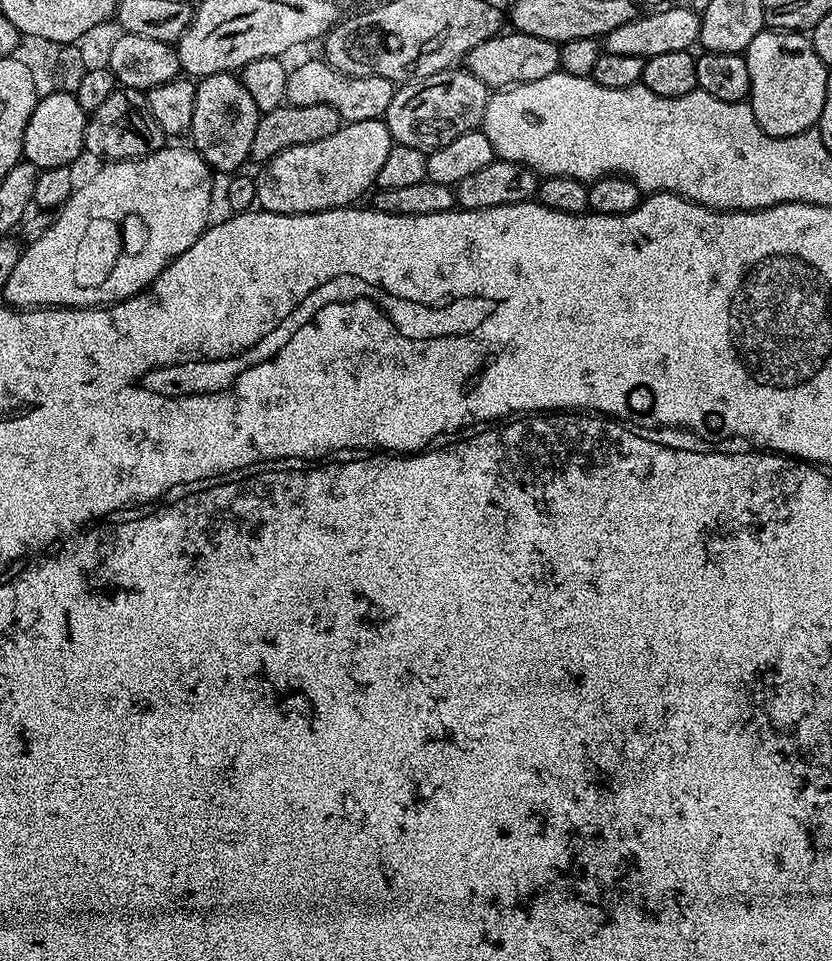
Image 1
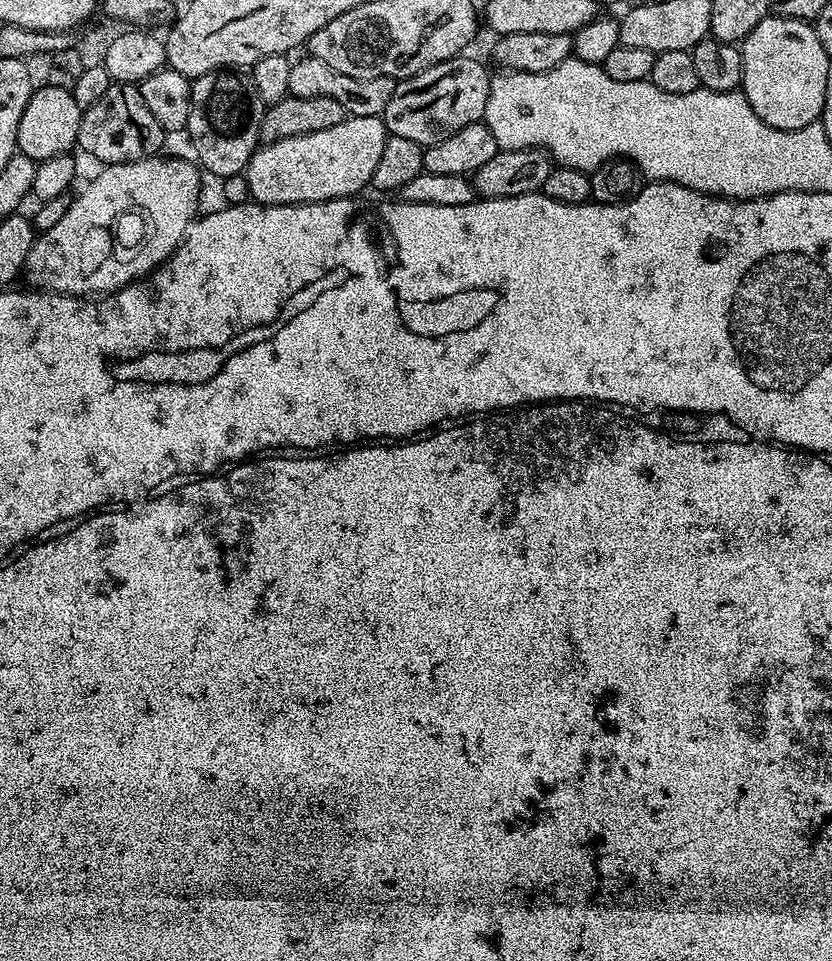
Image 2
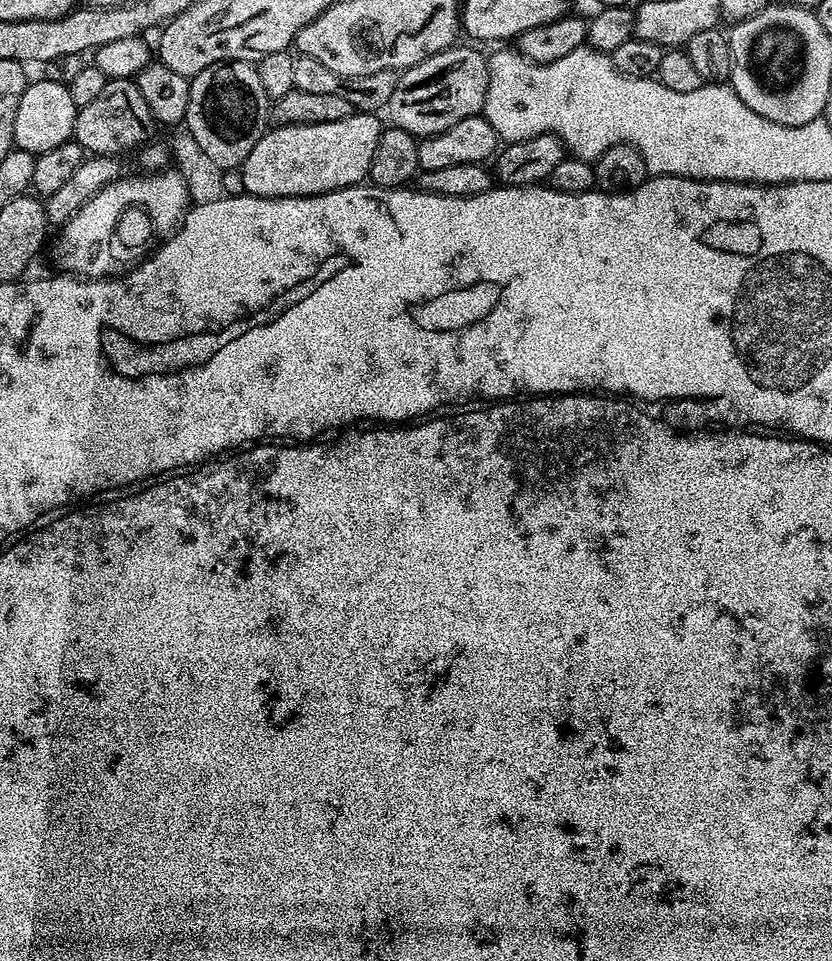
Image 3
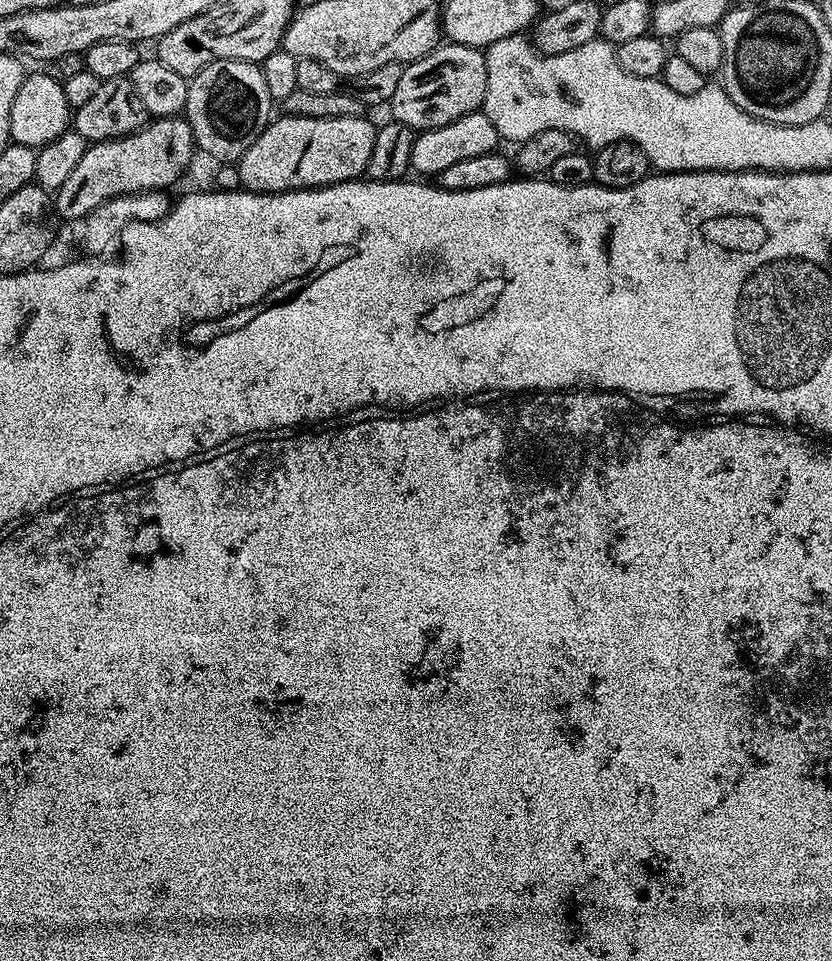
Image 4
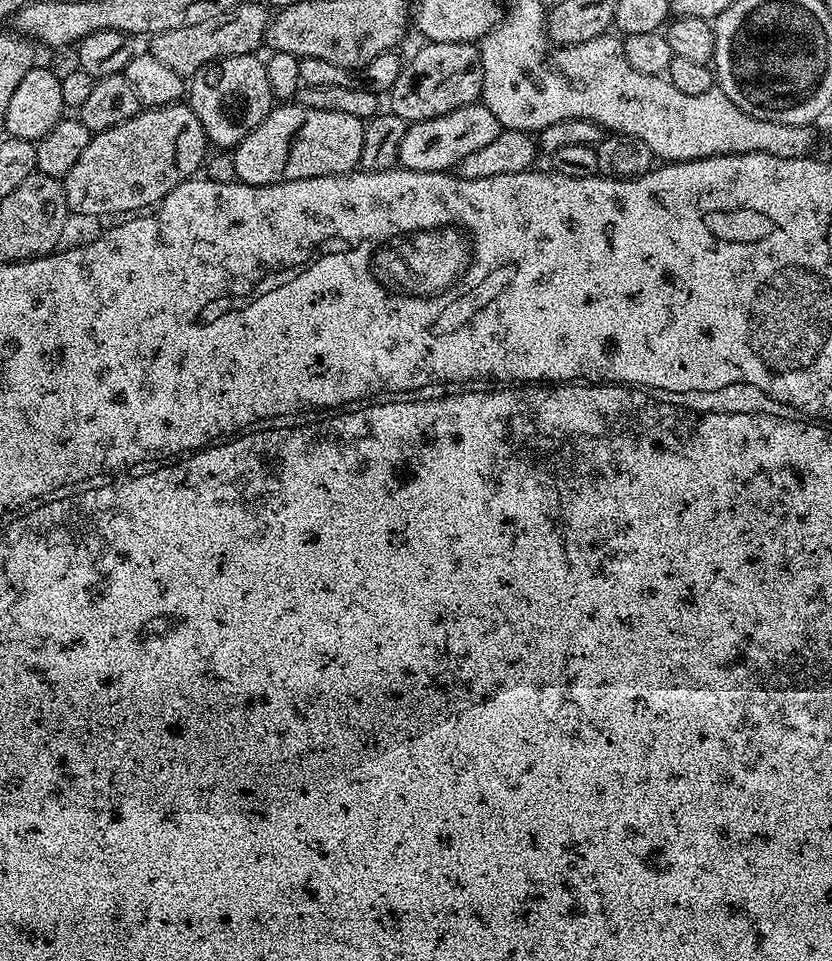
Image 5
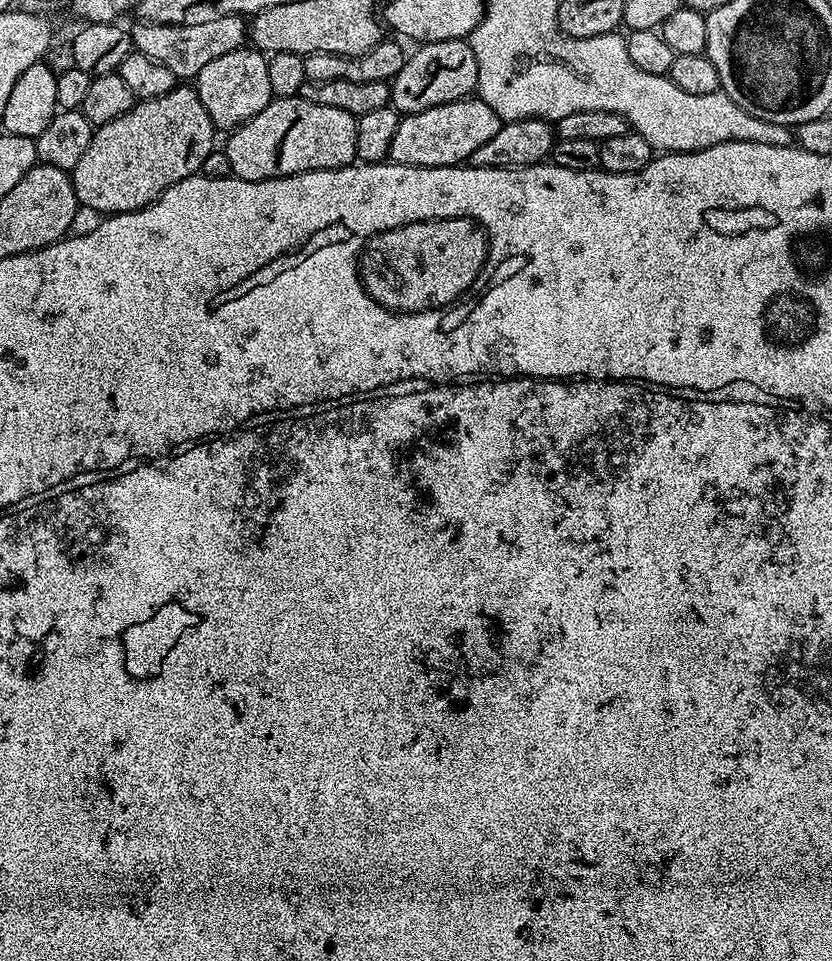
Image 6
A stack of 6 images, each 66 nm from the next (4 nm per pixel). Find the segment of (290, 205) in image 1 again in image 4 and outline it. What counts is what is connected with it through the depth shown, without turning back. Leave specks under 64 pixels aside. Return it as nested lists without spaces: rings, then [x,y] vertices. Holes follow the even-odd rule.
[[[281,115],[273,119],[258,134],[254,146],[242,154],[238,161],[241,185],[249,192],[296,192],[299,188],[325,188],[347,180],[361,179],[367,173],[370,150],[374,150],[377,125],[368,121],[367,115],[343,116],[342,118],[302,118]]]

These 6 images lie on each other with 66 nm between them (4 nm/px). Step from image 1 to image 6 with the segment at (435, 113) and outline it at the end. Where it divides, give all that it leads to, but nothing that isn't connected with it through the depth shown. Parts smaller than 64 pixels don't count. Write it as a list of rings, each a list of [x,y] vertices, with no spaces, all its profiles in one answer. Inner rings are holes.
[[[467,39],[443,40],[433,44],[421,43],[416,53],[405,59],[402,70],[391,80],[391,107],[401,114],[430,110],[446,102],[471,97],[478,82],[478,62]]]

